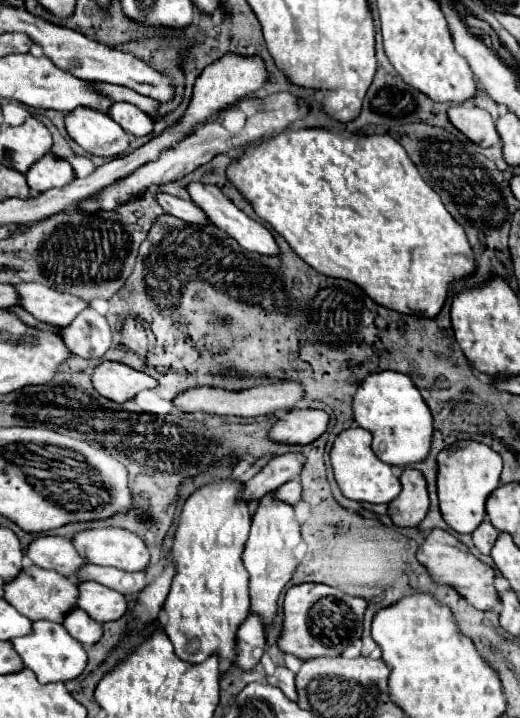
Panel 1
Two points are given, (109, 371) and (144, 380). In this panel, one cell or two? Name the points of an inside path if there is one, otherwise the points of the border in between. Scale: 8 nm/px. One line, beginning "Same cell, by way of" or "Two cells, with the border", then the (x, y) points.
Same cell, by way of (126, 379)

